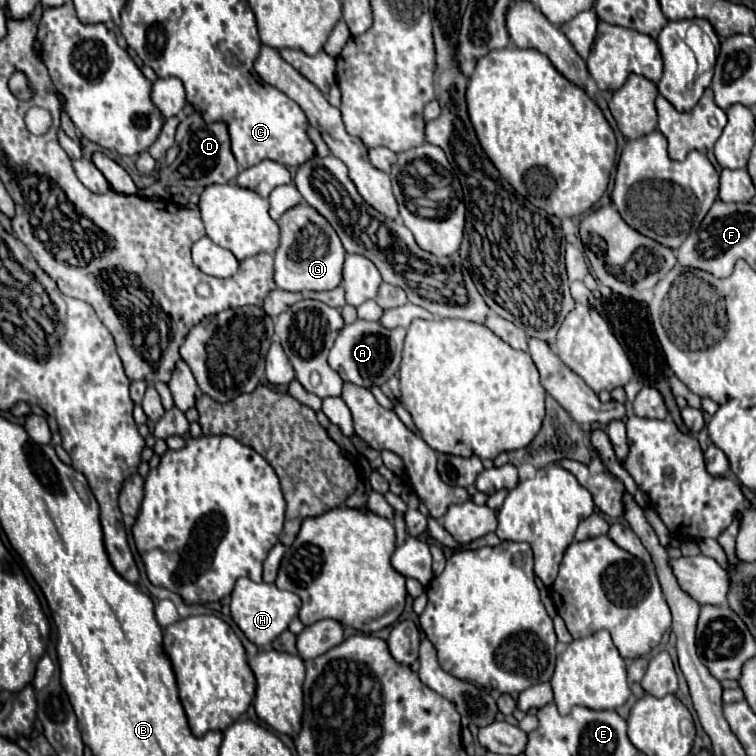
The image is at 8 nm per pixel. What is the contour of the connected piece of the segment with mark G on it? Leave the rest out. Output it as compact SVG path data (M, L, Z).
M308 203L288 209L280 219L280 247L274 253L274 281L286 291L330 291L342 283L346 251L332 225Z

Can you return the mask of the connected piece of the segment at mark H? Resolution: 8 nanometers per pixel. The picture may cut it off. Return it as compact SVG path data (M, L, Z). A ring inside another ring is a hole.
M240 577L232 589L230 613L240 631L258 647L270 647L270 643L288 629L288 623L298 615L300 597L292 591L282 591L274 583L254 583L246 577Z

